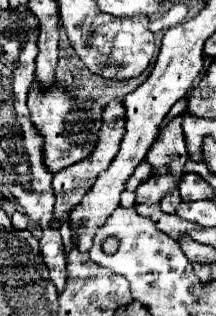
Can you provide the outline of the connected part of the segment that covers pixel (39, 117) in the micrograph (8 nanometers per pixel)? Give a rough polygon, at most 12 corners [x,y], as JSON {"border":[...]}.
{"border":[[65,84],[31,86],[27,106],[49,172],[91,156],[101,102]]}

